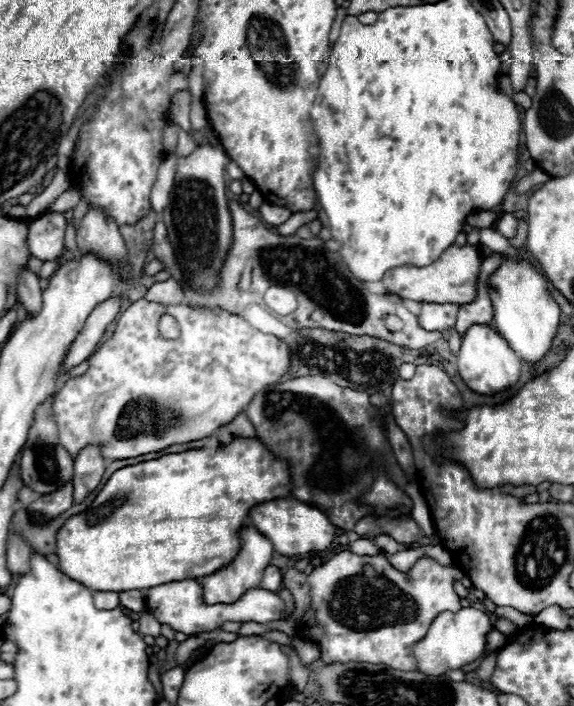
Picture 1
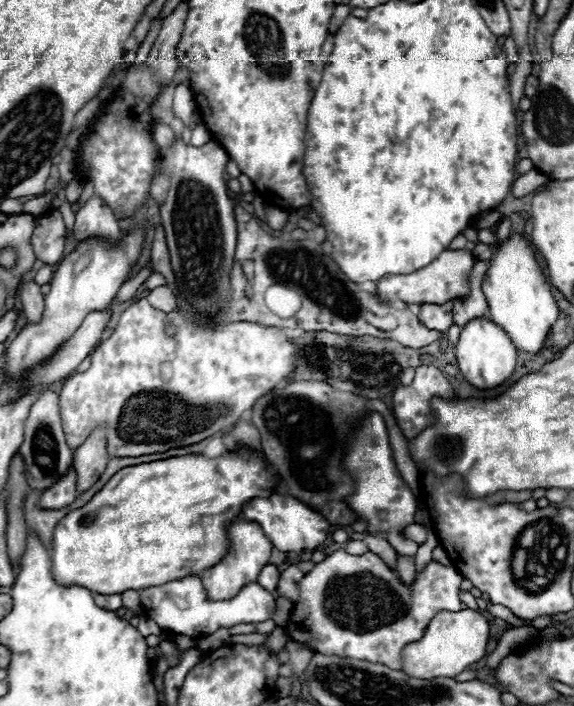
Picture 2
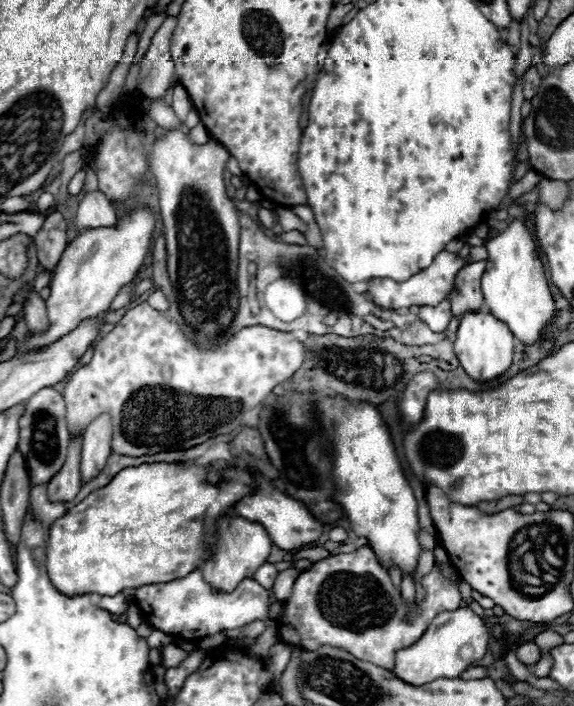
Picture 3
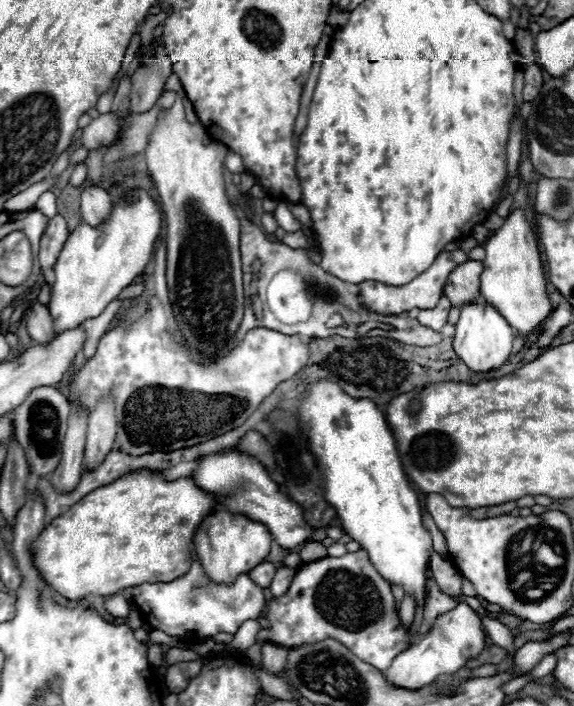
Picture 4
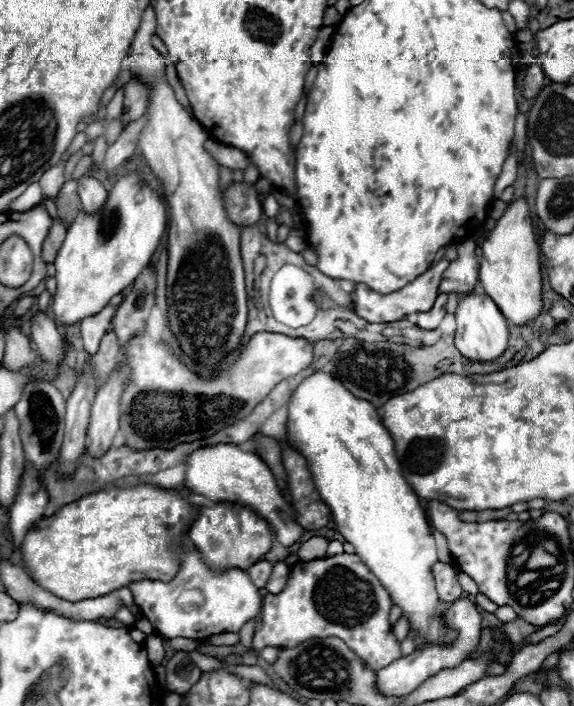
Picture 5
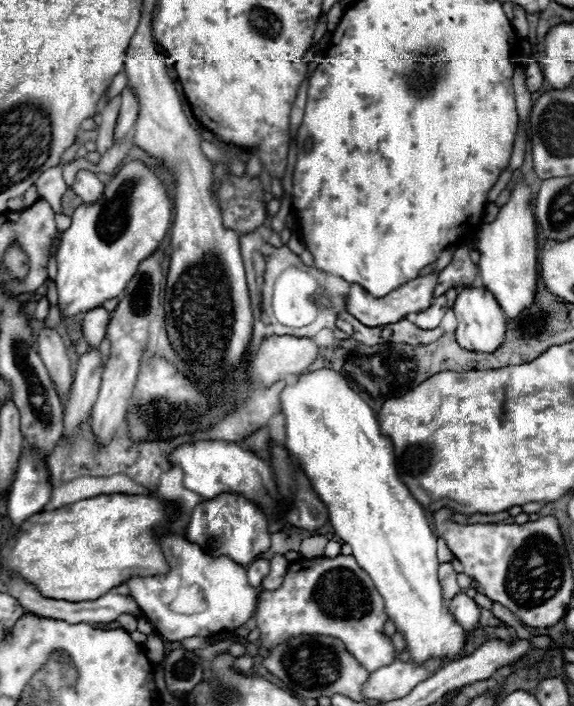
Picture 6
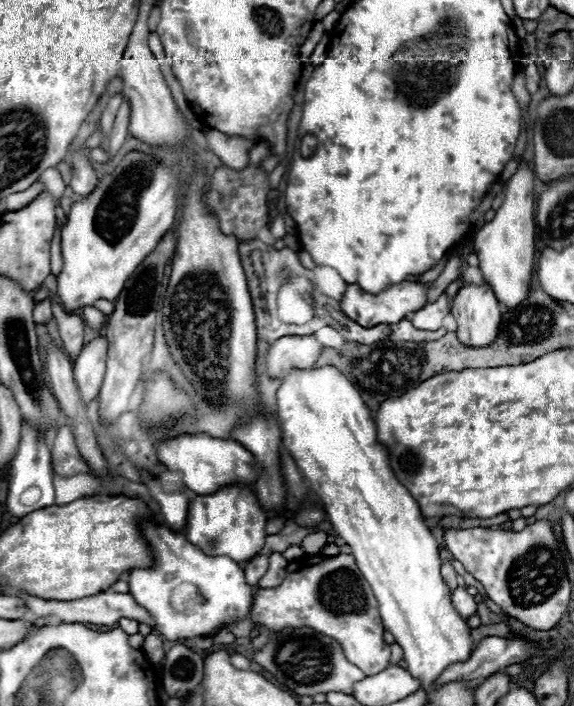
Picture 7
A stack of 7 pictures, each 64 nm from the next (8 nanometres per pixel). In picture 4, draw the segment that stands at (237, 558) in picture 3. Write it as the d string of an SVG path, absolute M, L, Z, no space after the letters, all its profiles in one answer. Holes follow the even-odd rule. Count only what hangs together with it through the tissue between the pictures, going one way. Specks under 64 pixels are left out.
M218 510L216 514L218 514L216 518L204 518L202 524L196 528L194 548L210 580L232 582L238 574L248 574L256 564L260 564L268 556L272 536L264 524L254 522L252 518L246 518L244 514L234 518L226 510Z

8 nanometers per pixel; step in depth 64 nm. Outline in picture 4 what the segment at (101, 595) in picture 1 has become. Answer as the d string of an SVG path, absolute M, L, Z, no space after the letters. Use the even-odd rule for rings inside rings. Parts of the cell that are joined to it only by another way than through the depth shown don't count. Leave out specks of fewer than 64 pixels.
M116 594L110 600L106 600L106 610L114 618L128 618L128 614L130 614L130 606L128 606L128 602L126 602L126 598L122 594Z

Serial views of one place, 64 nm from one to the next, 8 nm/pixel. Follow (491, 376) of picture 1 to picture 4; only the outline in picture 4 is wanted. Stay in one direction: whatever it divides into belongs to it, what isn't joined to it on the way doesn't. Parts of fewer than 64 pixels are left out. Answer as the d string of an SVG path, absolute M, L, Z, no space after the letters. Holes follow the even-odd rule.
M482 300L482 302L464 304L460 308L460 318L456 322L454 350L464 360L464 364L468 364L468 368L476 372L488 372L492 368L498 368L508 360L512 350L512 340L514 340L514 334L510 324L500 316L500 312L496 312L492 304Z

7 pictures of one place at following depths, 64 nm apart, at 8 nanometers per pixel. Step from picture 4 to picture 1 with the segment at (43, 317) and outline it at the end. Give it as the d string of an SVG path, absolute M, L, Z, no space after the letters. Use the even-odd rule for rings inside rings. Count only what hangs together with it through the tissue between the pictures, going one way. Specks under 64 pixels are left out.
M28 268L20 270L18 274L18 302L26 308L30 316L42 310L42 290L38 276L32 274Z

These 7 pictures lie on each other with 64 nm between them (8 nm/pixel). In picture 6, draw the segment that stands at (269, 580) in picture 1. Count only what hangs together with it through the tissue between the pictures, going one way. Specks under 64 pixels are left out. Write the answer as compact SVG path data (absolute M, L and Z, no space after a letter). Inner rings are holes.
M264 558L254 560L254 562L252 562L252 564L248 564L248 568L246 568L248 582L250 582L254 588L258 588L258 586L262 584L264 576L268 574L268 570L270 570L270 562L268 562L268 560L264 560Z

